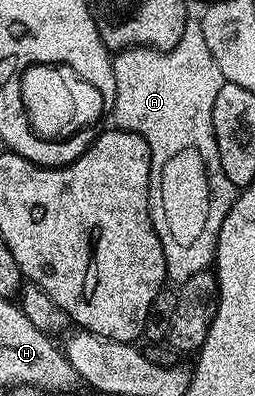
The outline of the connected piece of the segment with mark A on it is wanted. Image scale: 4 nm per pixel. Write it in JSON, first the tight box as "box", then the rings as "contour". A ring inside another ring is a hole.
{"box":[111,21,237,285],"contour":[[[195,21],[188,22],[181,41],[177,41],[173,49],[154,51],[152,47],[129,47],[118,52],[111,64],[115,78],[114,126],[120,131],[136,131],[149,145],[151,220],[167,258],[168,280],[178,285],[193,277],[193,273],[212,266],[221,225],[235,204],[237,188],[225,177],[225,169],[221,169],[213,129],[213,101],[217,101],[217,93],[225,80],[221,69],[217,69],[217,61],[213,61],[213,53],[209,53],[209,45],[205,45],[205,33]]]}

